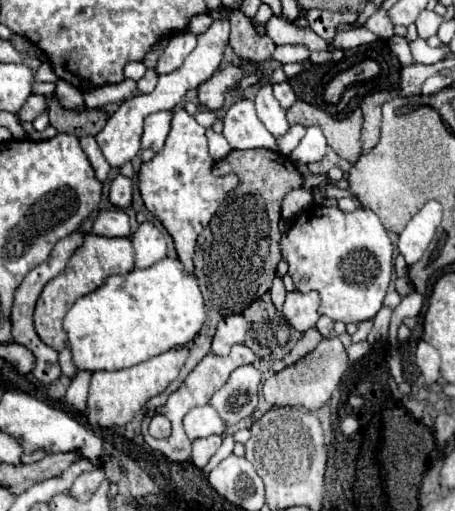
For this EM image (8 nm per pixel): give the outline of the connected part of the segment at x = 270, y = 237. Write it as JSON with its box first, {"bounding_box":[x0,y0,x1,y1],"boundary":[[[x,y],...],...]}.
{"bounding_box":[148,149,302,409],"boundary":[[[248,149],[248,151],[230,151],[230,155],[214,165],[214,175],[236,173],[240,177],[240,187],[222,203],[220,211],[214,215],[212,223],[198,235],[198,245],[194,253],[194,273],[200,281],[200,289],[206,303],[206,323],[190,345],[190,355],[180,375],[170,383],[170,387],[148,401],[148,409],[156,409],[166,403],[168,395],[176,391],[186,375],[204,359],[210,351],[212,335],[218,321],[228,313],[242,313],[252,301],[260,299],[270,291],[276,265],[280,263],[280,207],[286,193],[302,187],[302,175],[296,165],[274,151],[268,149]]]}

